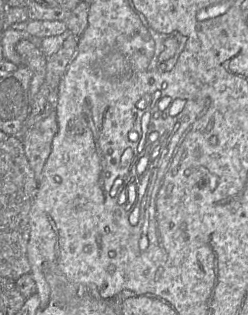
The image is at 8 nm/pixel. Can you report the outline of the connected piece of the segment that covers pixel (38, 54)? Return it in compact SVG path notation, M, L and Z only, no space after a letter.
M22 39L17 43L16 51L21 57L22 66L27 67L32 73L29 87L31 105L41 85L45 82L47 57L39 47L27 39Z

